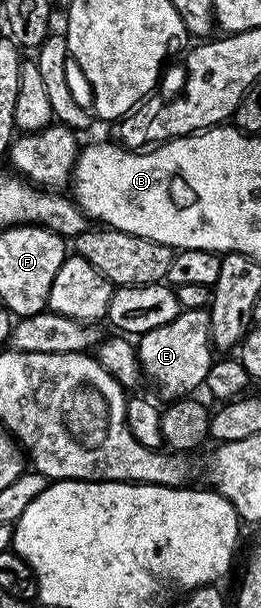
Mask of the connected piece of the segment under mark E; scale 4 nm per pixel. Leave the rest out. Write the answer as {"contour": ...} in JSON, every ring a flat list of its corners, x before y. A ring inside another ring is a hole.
{"contour":[[209,308,182,309,172,323,164,323,164,327,156,327,137,338,136,352,141,376,145,380,147,377,158,388,163,402,189,397,198,391,194,389,201,390,205,386,212,360,209,321]]}

